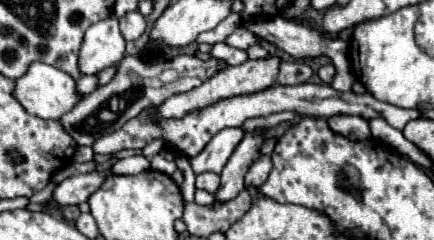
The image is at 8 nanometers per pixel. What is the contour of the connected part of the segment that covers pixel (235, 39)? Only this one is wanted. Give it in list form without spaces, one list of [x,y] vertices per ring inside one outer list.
[[[243,26],[235,28],[235,32],[225,38],[225,44],[233,46],[233,48],[241,48],[241,50],[247,50],[251,44],[257,44],[257,42],[259,42],[259,38],[257,38],[255,34],[251,34],[251,32],[249,32],[247,28],[243,28]]]

